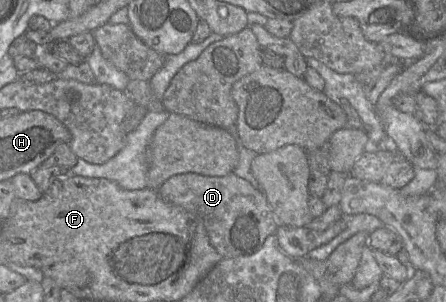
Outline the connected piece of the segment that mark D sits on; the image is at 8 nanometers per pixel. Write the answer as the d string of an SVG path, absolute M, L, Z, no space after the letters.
M233 172L226 176L197 173L176 174L158 189L160 197L197 216L204 224L211 245L222 258L233 258L257 252L265 239L281 225L260 189Z

